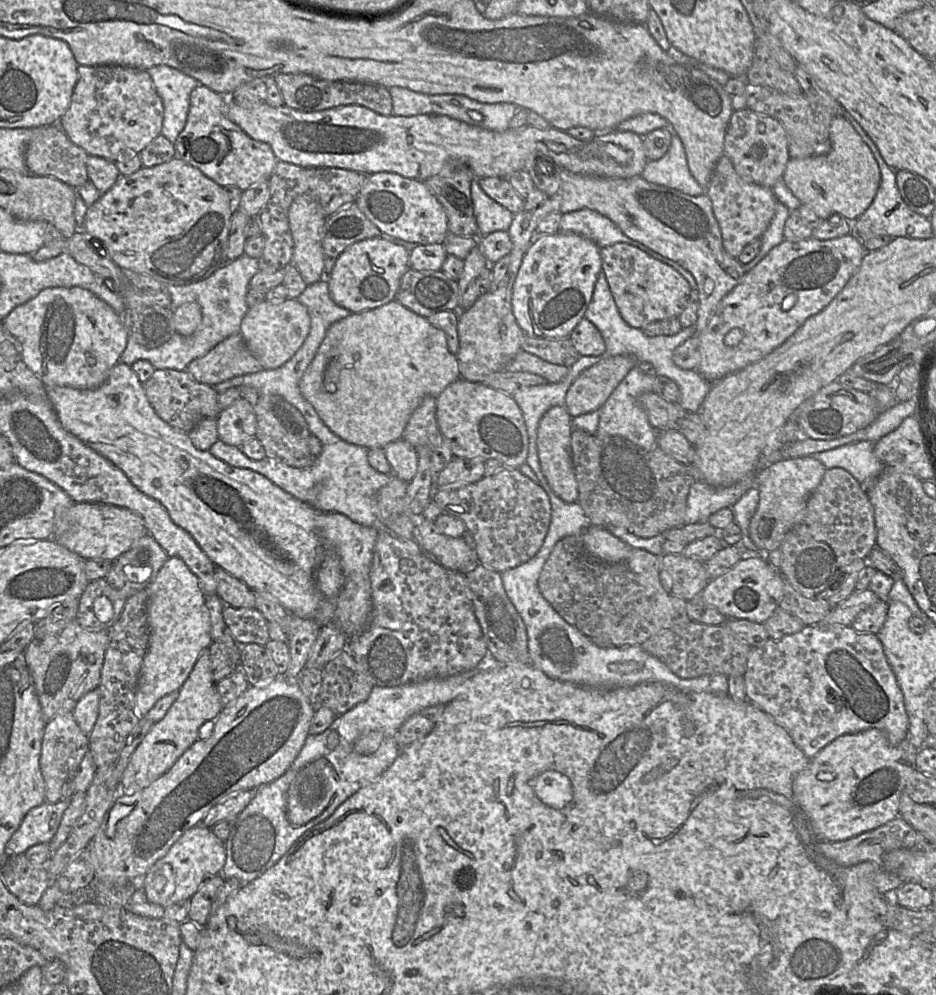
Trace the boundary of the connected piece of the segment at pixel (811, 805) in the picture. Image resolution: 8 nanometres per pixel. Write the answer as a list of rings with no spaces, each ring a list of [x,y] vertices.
[[[871,728],[858,733],[842,735],[826,745],[808,765],[798,773],[792,783],[794,798],[810,821],[818,840],[838,842],[875,829],[899,816],[902,791],[916,770],[916,749],[908,737],[899,745],[889,744],[886,735]]]

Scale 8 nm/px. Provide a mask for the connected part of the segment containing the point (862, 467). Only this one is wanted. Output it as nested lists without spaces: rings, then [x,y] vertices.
[[[859,441],[831,450],[811,455],[819,460],[826,469],[843,468],[858,480],[865,488],[884,469],[885,465],[874,453],[874,443]]]

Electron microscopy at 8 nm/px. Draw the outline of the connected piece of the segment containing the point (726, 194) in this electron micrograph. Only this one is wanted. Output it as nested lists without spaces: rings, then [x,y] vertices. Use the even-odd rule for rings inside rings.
[[[723,154],[715,165],[705,190],[719,224],[724,249],[730,256],[737,259],[746,245],[762,236],[775,215],[778,201],[772,188],[742,179],[736,173],[729,157]]]

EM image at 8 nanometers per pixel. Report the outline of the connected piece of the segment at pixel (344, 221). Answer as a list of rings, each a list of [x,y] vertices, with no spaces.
[[[355,202],[328,216],[322,239],[324,277],[332,272],[337,258],[346,248],[360,240],[374,237],[406,247],[409,252],[418,245],[383,234],[366,218]]]

